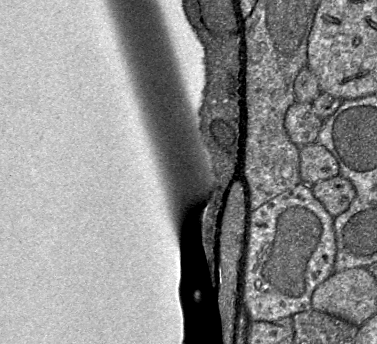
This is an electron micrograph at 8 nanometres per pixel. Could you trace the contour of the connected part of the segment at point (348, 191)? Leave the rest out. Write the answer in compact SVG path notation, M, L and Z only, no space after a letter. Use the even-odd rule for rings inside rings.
M337 175L315 183L312 193L326 211L336 217L350 206L355 197L355 187L348 179Z

